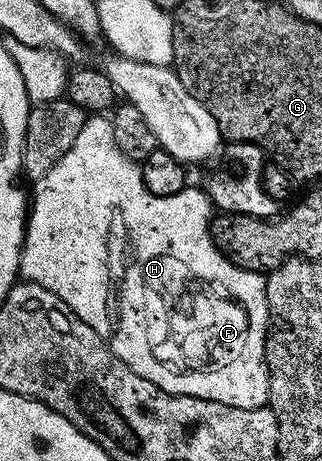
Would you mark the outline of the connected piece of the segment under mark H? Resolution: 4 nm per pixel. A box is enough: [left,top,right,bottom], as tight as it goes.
[19,113,271,411]

